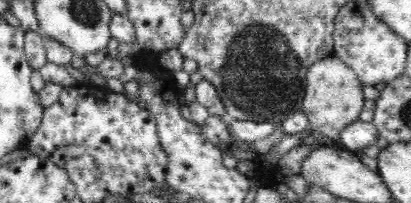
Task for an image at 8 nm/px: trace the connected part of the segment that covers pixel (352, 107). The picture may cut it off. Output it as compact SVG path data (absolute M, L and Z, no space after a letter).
M334 54L311 64L306 78L302 111L310 121L309 130L316 130L318 134L333 140L339 139L340 131L357 121L360 111L364 108L363 83L358 80L352 68Z

